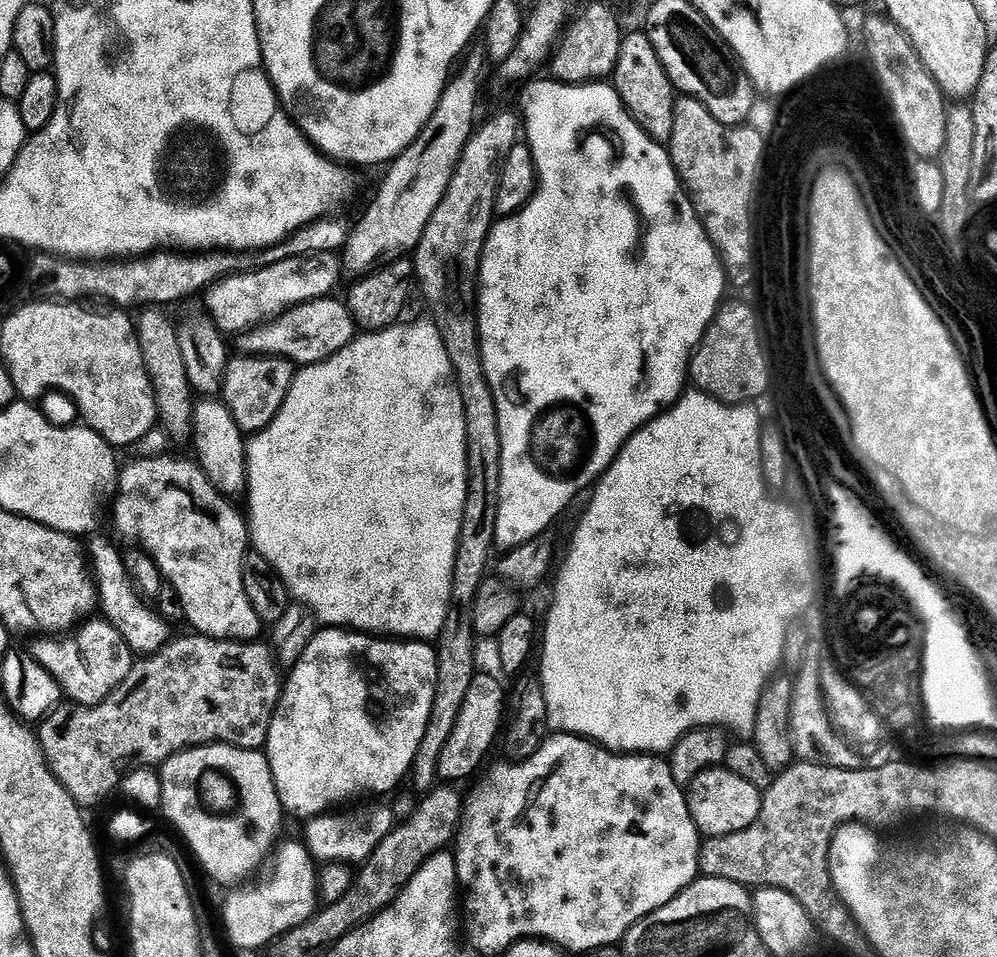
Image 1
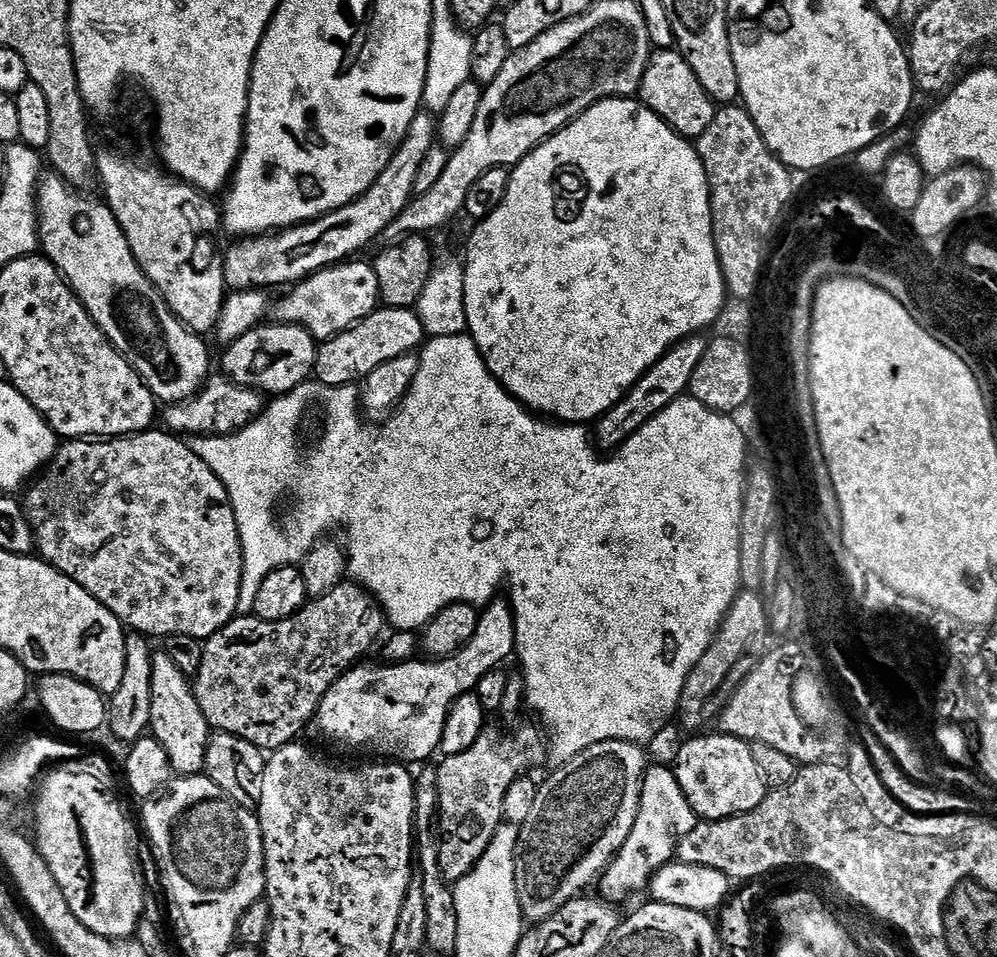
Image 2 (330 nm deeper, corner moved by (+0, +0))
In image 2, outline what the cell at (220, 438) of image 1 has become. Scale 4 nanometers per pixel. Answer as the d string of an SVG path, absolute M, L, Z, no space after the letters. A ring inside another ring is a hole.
M56 174L50 176L38 189L39 247L43 255L63 273L77 296L95 317L96 324L103 329L104 336L128 358L129 364L144 379L157 401L169 406L190 400L204 388L210 376L208 348L200 341L203 339L168 309L168 304L160 297L160 292L138 266L126 242L126 234L107 203L103 199L91 200L88 197L91 195L73 188Z

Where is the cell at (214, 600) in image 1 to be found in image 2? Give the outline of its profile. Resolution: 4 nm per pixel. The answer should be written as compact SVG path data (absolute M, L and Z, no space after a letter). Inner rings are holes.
M149 430L133 432L130 436L115 438L72 438L68 444L59 449L47 468L39 477L40 488L29 487L26 508L38 521L38 552L53 568L62 574L73 577L98 602L105 604L120 620L121 624L140 634L149 637L167 638L173 634L190 634L194 638L205 641L218 630L222 630L234 619L240 604L240 587L246 581L246 565L244 563L244 547L240 541L240 527L236 514L232 509L232 499L224 483L210 470L210 466L192 449L191 443L185 442L179 435L168 430ZM52 484L64 484L60 492L52 496Z

